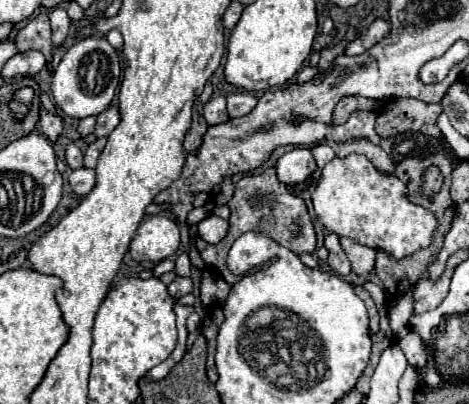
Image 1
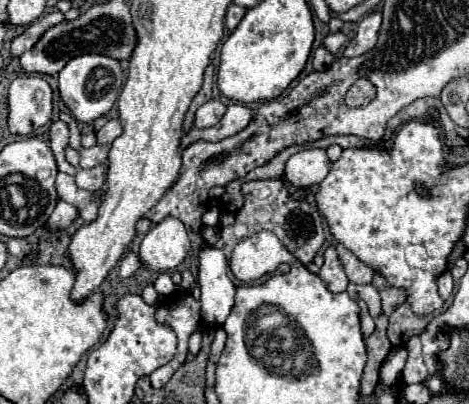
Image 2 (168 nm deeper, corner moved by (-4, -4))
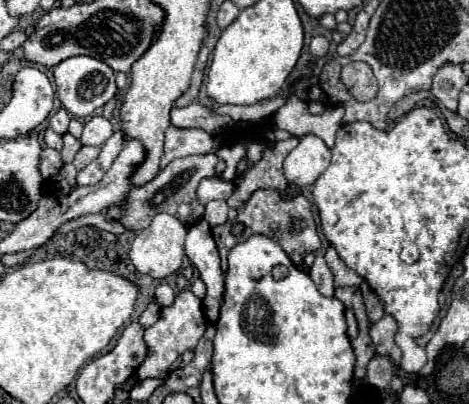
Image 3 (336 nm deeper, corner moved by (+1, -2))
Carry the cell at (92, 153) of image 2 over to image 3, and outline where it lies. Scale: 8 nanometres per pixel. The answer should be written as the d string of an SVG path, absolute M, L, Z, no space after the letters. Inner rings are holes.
M82 147L76 157L74 157L74 167L76 169L84 169L90 161L94 161L100 153L100 147Z

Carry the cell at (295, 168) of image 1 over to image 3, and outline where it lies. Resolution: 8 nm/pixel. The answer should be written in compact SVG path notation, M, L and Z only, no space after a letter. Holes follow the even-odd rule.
M304 135L284 159L284 175L290 183L312 185L330 163L330 149L316 135Z

